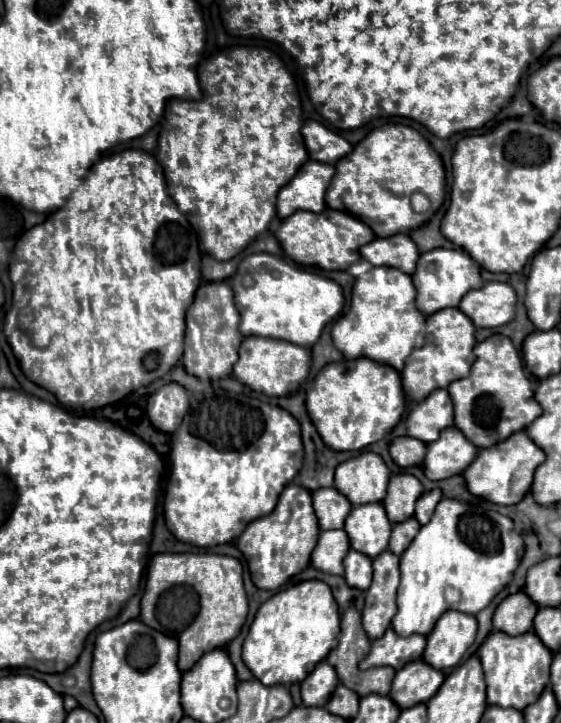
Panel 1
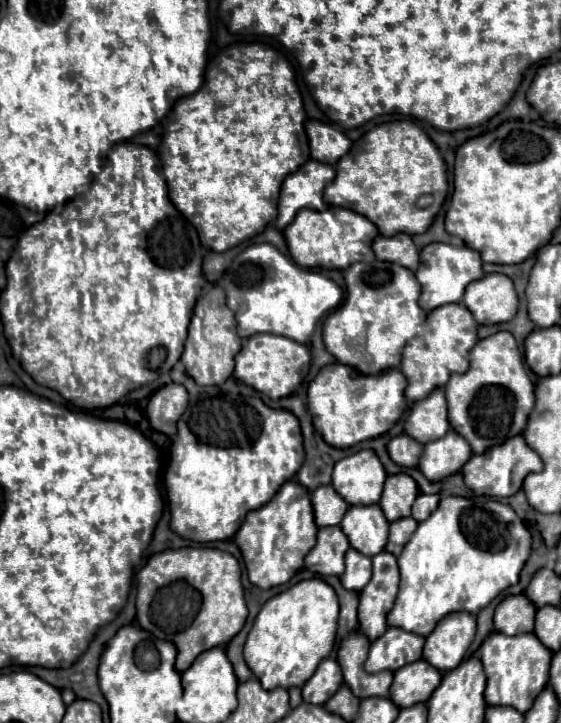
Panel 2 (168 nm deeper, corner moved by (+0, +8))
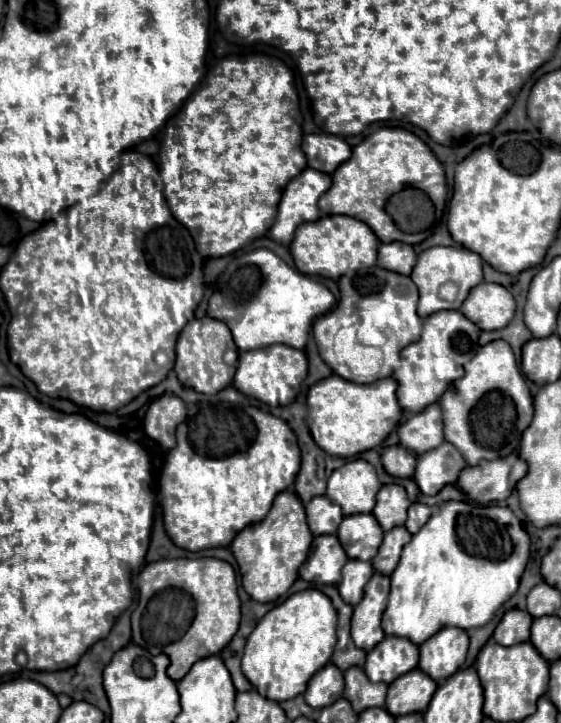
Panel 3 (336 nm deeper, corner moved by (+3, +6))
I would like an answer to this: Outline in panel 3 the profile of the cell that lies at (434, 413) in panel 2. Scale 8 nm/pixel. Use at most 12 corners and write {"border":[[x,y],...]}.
{"border":[[439,403],[399,427],[401,445],[413,453],[439,447],[443,419]]}

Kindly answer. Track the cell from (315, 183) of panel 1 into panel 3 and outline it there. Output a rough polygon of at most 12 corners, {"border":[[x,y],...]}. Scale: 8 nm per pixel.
{"border":[[311,167],[287,183],[271,237],[289,245],[297,225],[319,219],[329,175]]}

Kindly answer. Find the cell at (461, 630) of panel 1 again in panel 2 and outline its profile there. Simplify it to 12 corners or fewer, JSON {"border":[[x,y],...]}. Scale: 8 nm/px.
{"border":[[450,613],[426,637],[424,659],[450,671],[476,633],[476,617]]}

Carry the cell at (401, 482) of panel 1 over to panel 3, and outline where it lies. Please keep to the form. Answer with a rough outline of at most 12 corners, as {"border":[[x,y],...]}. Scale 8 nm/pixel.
{"border":[[391,483],[373,509],[383,531],[403,525],[411,505],[405,487]]}

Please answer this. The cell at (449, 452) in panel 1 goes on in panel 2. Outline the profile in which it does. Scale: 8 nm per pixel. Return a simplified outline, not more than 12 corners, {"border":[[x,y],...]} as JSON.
{"border":[[450,429],[424,445],[418,467],[428,481],[458,473],[472,457]]}

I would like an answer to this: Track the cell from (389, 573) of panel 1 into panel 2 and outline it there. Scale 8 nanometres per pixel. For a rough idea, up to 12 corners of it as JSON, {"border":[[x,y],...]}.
{"border":[[372,557],[374,573],[360,591],[358,623],[370,639],[388,629],[398,595],[398,563]]}

